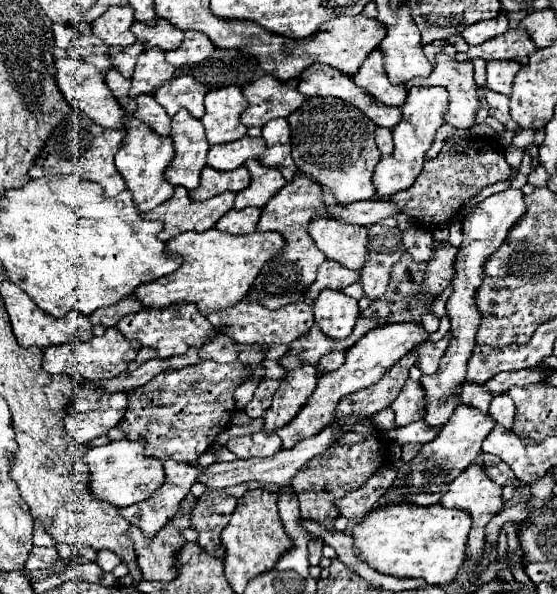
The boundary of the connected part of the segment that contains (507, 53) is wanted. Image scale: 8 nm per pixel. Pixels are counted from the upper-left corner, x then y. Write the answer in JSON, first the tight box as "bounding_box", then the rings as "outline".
{"bounding_box":[465,29,535,65],"outline":[[[509,29],[507,33],[489,39],[483,45],[471,47],[465,53],[465,59],[483,59],[483,61],[517,61],[521,65],[527,63],[531,51],[535,51],[535,43],[523,29]]]}

